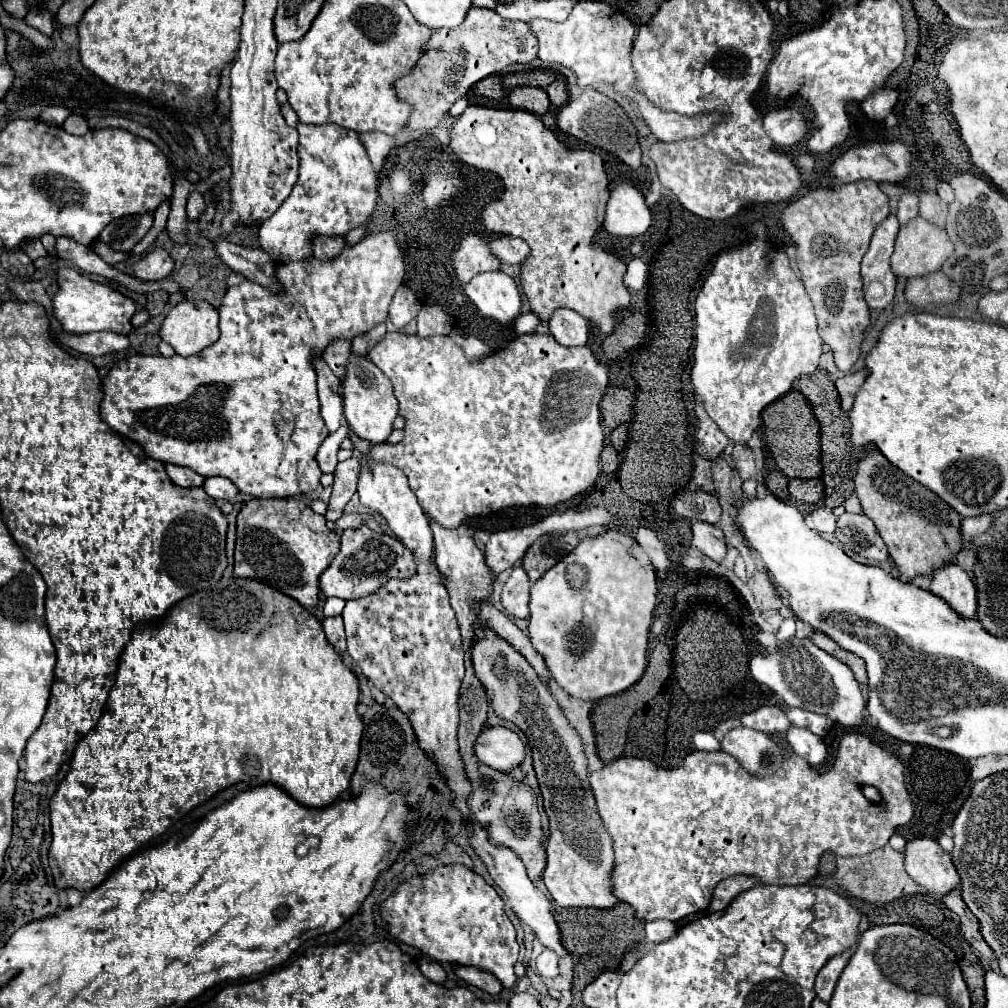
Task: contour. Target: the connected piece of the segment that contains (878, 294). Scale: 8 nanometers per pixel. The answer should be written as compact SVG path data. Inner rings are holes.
M888 215L884 225L878 225L866 255L862 257L864 299L870 309L886 309L894 299L896 277L890 269L890 257L898 235L896 215Z

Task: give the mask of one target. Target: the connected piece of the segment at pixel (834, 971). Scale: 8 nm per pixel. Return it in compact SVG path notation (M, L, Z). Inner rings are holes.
M846 949L844 953L838 953L836 957L830 957L830 961L824 965L824 969L820 969L818 977L816 977L816 985L814 991L822 1001L830 1001L832 993L834 993L834 985L842 973L842 969L846 967L846 963L852 957L852 949Z

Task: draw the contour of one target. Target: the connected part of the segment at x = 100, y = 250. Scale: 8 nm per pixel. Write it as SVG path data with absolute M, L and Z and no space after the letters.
M96 241L94 245L92 245L92 249L106 261L106 263L110 263L110 265L116 265L116 263L120 263L120 261L126 261L128 259L128 253L118 253L118 251L112 251L108 245L104 245L104 243L100 243L100 241Z

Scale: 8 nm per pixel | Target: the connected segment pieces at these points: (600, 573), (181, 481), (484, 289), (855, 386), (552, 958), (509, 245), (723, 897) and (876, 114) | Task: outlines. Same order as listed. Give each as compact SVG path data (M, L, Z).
M620 531L584 539L560 563L544 573L530 589L528 637L542 655L552 679L576 699L598 701L632 687L648 661L648 631L656 607L656 573L642 547Z
M166 465L166 471L170 475L170 479L178 485L178 487L202 487L204 477L194 473L192 469L186 467L176 467L176 465Z
M486 271L472 277L464 287L468 299L484 317L492 317L498 323L512 323L520 315L520 293L512 277L502 271Z
M856 371L856 373L850 373L850 375L834 381L834 385L836 385L838 393L840 393L840 407L844 411L850 411L852 409L854 397L856 397L858 389L862 387L864 377L866 377L866 371Z
M544 949L536 959L536 969L542 977L552 979L558 975L558 961L560 961L560 957L556 957L556 953L552 953L552 949Z
M496 237L488 241L490 253L496 255L502 263L512 265L512 263L522 263L522 259L528 257L528 245L522 239L514 237Z
M736 875L736 877L728 877L728 879L720 881L720 885L716 885L716 889L714 889L714 899L708 905L706 913L722 911L736 895L752 889L754 885L756 885L756 881L752 877L746 877L746 875Z
M882 87L882 89L878 89L878 93L868 95L868 97L860 103L860 107L862 107L862 111L864 111L870 119L882 121L882 119L892 111L896 99L898 99L898 91L896 91L896 89Z

